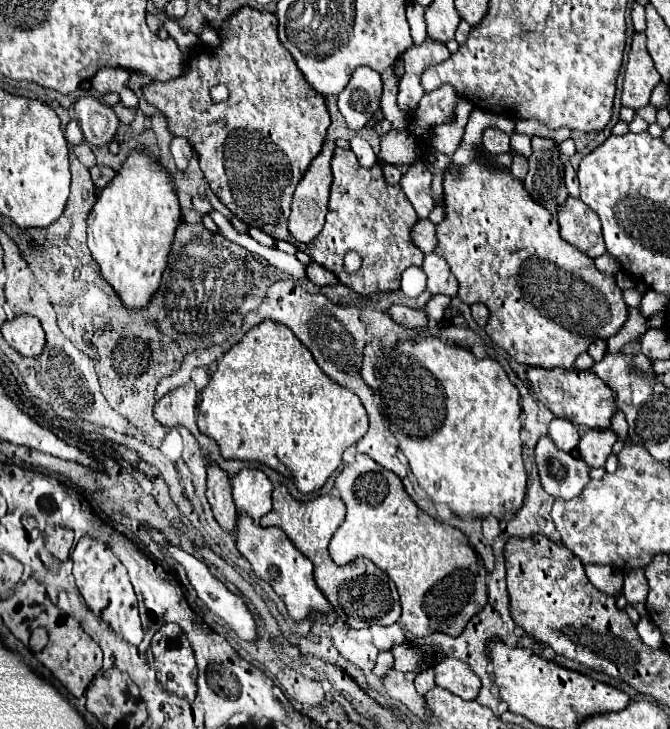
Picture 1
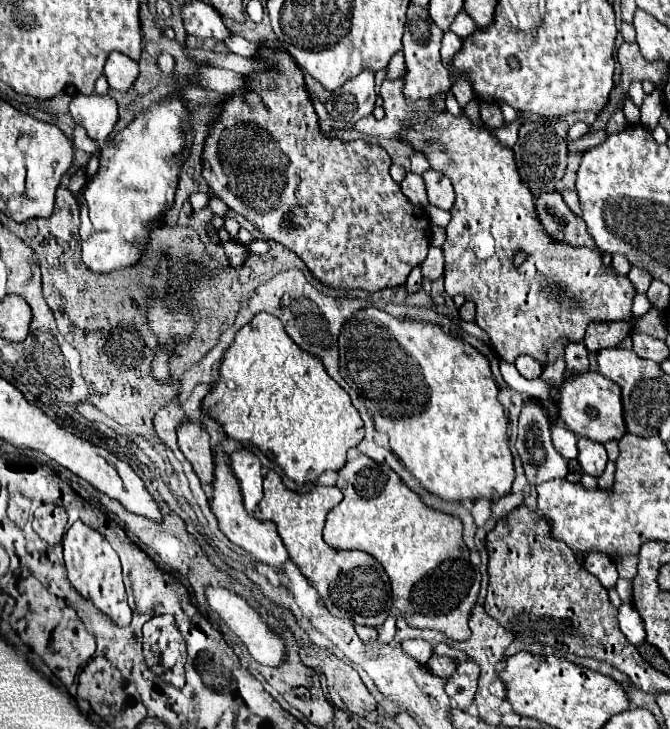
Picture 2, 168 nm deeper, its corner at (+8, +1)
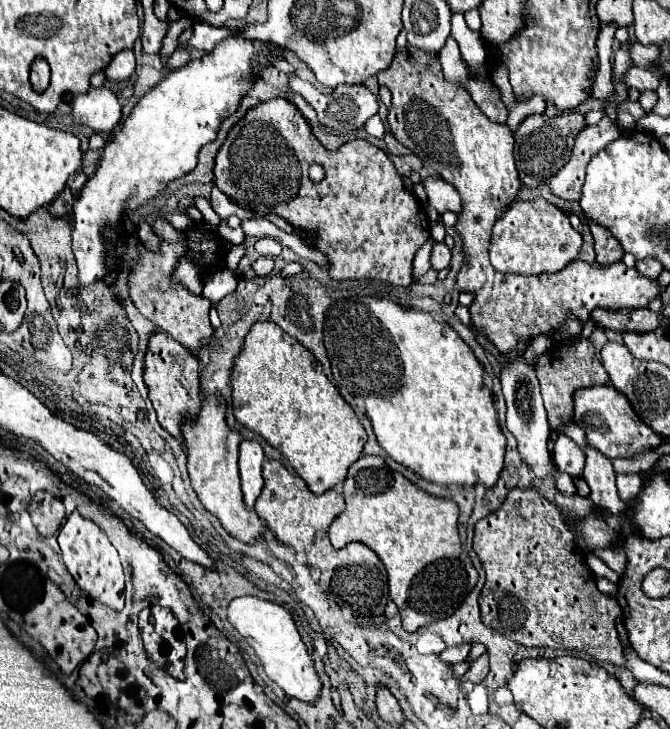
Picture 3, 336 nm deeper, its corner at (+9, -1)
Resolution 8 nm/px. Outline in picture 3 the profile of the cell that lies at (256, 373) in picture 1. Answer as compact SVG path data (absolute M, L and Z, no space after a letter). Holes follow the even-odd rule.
M271 321L255 323L245 337L241 355L235 361L231 387L237 421L247 425L251 431L263 435L269 445L279 449L289 459L289 465L295 469L295 473L307 483L311 493L325 493L345 481L347 469L363 453L367 433L359 423L355 411L345 403L337 387L325 377L323 367L315 363L315 357L309 349L305 349L299 341L295 341Z

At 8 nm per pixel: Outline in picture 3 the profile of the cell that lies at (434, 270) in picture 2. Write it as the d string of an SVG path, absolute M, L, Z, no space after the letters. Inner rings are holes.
M435 243L433 253L431 253L431 267L441 271L441 269L445 269L449 265L449 261L451 261L449 247L445 243Z

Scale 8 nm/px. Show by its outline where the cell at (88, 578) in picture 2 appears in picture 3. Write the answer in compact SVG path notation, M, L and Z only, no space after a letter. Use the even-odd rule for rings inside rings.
M73 511L65 517L65 523L61 525L57 533L57 541L63 553L63 561L73 575L73 579L79 583L79 587L89 593L91 597L99 599L101 603L109 605L115 611L121 611L125 605L125 577L123 567L117 555L117 549L111 545L107 535L99 529L99 525L81 513Z

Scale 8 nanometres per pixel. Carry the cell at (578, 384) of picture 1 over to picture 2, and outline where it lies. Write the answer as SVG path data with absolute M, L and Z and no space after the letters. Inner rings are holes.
M596 371L576 373L564 379L560 387L550 385L550 399L558 407L558 417L566 423L566 427L582 437L604 443L608 439L620 439L620 435L624 435L626 431L622 417L620 387Z

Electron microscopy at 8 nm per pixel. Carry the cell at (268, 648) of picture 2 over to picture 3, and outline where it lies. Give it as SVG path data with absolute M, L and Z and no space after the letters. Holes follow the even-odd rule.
M237 597L229 605L229 621L255 649L255 655L261 659L267 677L273 679L289 697L309 705L319 699L321 679L305 643L301 641L295 621L285 607L273 601L263 601L259 597Z

